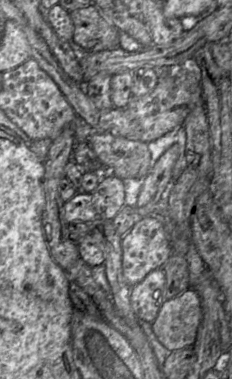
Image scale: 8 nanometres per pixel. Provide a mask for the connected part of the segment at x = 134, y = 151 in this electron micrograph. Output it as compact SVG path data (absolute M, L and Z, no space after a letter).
M93 131L87 138L101 165L119 179L144 178L150 166L171 145L177 135L169 132L165 136L149 142L132 141L105 132Z

